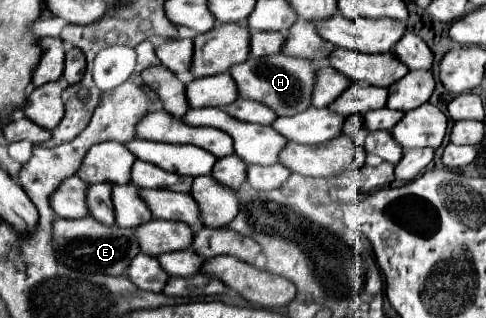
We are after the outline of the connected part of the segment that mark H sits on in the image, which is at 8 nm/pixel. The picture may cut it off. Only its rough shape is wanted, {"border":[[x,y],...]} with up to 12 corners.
{"border":[[284,53],[230,69],[280,117],[310,107],[316,61]]}

